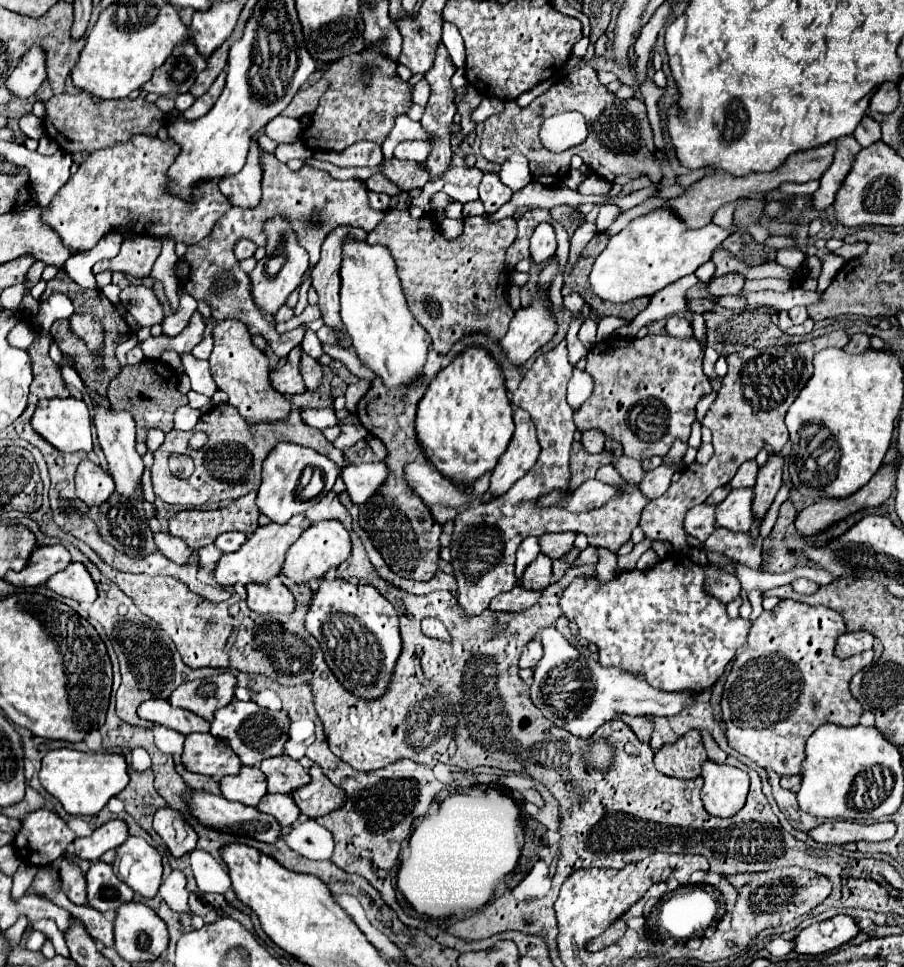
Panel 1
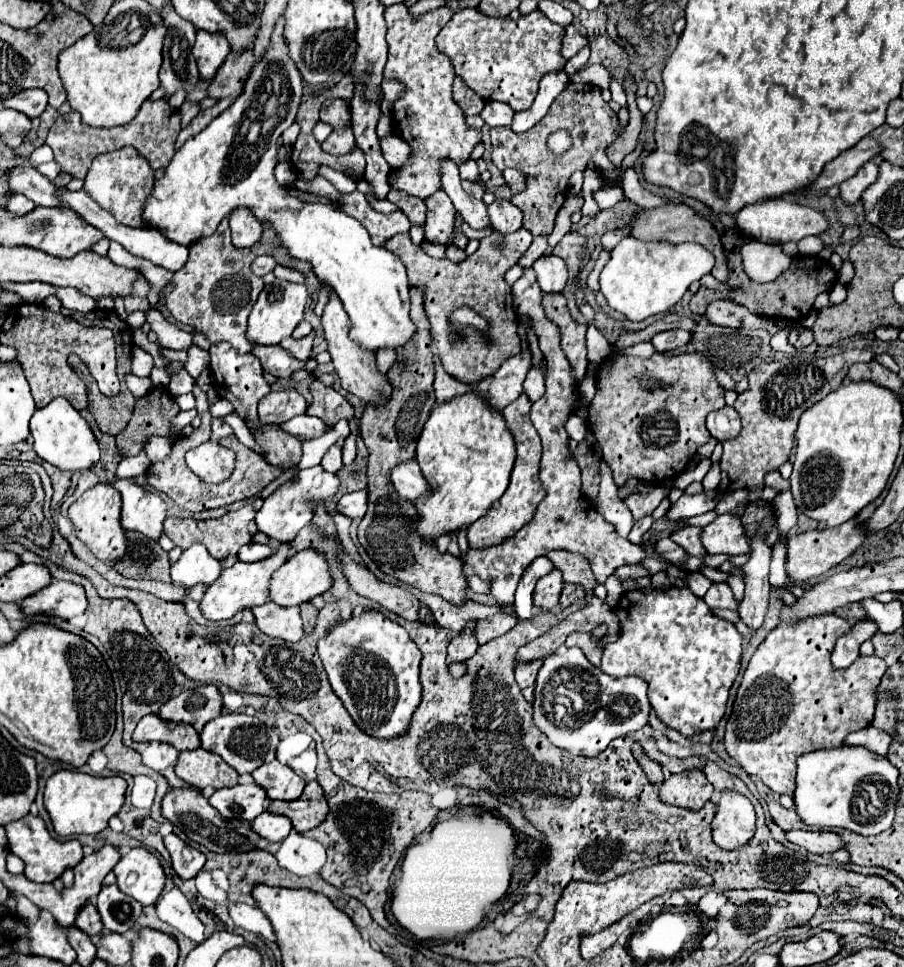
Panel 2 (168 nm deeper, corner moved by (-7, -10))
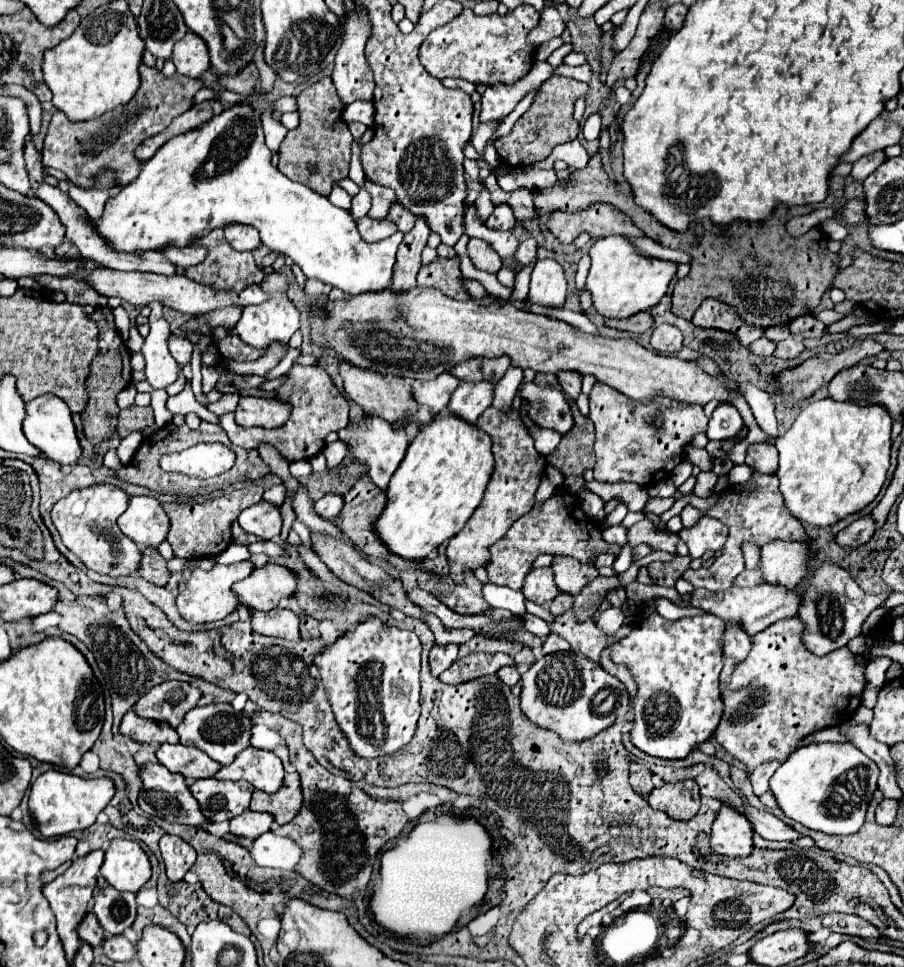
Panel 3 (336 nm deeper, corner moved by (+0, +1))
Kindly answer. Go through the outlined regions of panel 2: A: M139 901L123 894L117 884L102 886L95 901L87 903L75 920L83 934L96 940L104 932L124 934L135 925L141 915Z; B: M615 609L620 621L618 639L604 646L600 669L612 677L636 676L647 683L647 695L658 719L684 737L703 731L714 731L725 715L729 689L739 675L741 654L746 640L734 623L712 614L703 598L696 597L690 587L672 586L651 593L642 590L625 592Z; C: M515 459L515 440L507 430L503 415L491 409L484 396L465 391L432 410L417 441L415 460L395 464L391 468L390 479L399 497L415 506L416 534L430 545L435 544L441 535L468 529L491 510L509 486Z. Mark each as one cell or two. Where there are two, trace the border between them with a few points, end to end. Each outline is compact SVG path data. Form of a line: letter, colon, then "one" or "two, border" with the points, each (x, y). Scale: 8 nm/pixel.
A: two, border (94, 901), (95, 909), (99, 914), (104, 929)
B: one
C: two, border (415, 459), (427, 483), (427, 489), (411, 501)

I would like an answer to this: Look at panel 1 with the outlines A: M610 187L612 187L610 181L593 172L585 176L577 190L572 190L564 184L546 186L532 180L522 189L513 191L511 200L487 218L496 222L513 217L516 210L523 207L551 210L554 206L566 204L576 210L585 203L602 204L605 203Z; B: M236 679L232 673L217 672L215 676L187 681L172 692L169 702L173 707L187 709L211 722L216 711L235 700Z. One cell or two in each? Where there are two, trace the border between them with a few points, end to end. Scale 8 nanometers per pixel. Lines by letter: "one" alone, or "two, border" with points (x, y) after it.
A: two, border (577, 189), (579, 192), (603, 195), (605, 197)
B: one

